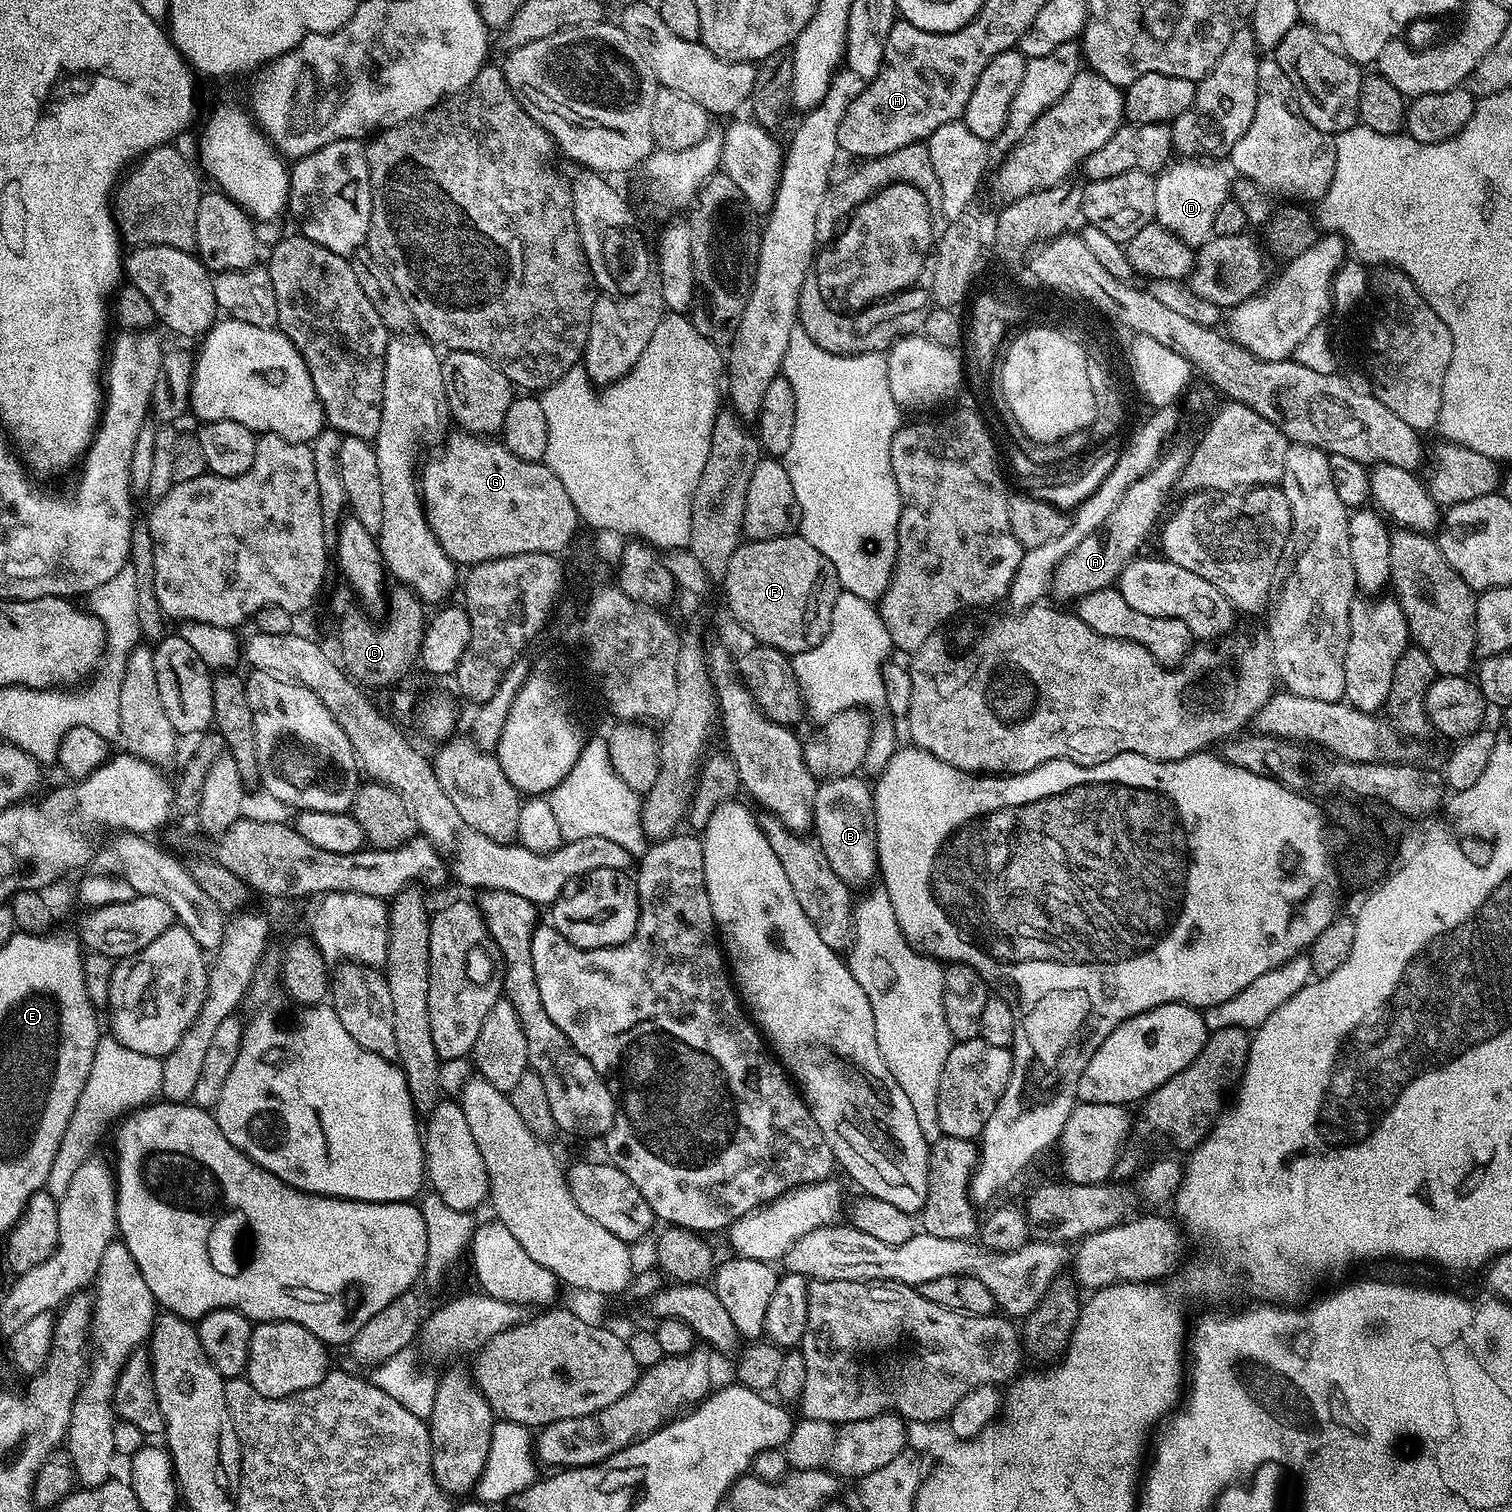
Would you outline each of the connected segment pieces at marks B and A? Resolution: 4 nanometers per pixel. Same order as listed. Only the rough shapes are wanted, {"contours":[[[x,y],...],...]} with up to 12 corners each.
{"contours":[[[860,774],[816,785],[814,839],[852,890],[878,876],[876,811]],[[1171,448],[1114,514],[1066,554],[1052,579],[1075,602],[1111,588],[1137,559],[1179,485]]]}

